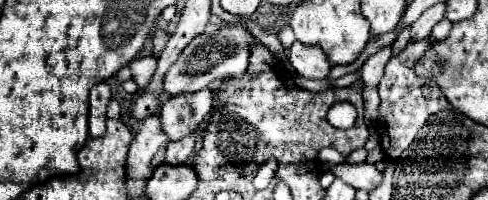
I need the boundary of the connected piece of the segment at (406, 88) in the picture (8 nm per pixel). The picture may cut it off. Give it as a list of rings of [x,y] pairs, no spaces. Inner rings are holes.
[[[431,39],[409,41],[407,47],[399,55],[389,59],[389,63],[385,67],[385,75],[383,75],[381,83],[377,85],[377,91],[379,91],[379,97],[381,97],[381,107],[379,107],[379,117],[377,117],[379,141],[381,141],[381,147],[383,147],[383,153],[393,161],[397,161],[401,157],[401,153],[411,145],[411,141],[417,137],[419,127],[423,127],[423,123],[427,121],[425,117],[433,115],[433,109],[437,113],[437,111],[449,107],[449,101],[443,97],[441,91],[439,91],[437,101],[423,97],[423,93],[421,93],[423,79],[417,77],[415,71],[413,71],[415,61],[421,59],[421,55],[425,55],[425,49],[429,49],[429,47],[431,47]]]

